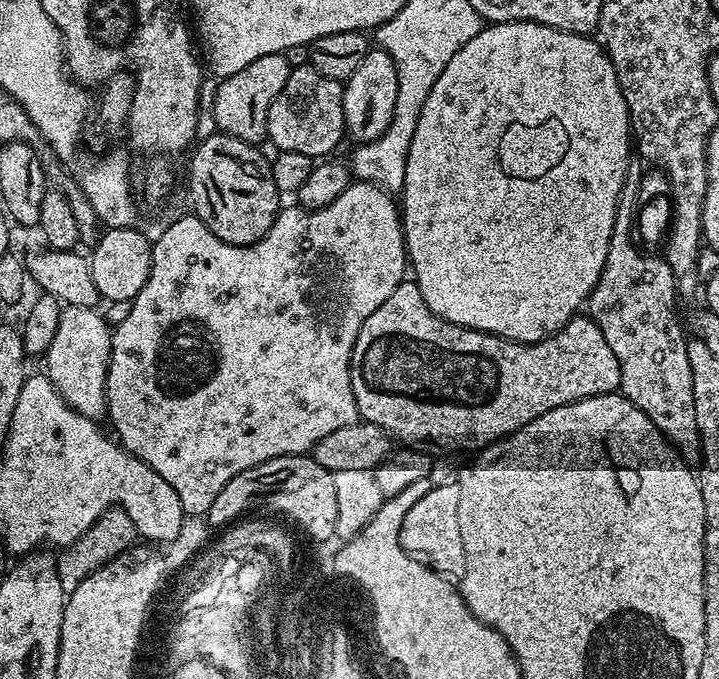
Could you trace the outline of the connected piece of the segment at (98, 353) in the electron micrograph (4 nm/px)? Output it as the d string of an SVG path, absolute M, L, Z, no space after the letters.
M65 307L46 353L46 375L62 398L78 414L99 421L108 406L106 378L112 353L112 328L93 308Z

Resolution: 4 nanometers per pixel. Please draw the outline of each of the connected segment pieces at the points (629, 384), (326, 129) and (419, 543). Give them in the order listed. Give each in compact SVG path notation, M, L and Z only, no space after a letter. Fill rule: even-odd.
M639 159L629 160L610 246L606 250L606 266L602 266L602 274L588 295L586 312L598 330L602 330L610 350L614 350L614 358L618 358L619 391L658 426L669 444L683 456L684 463L692 466L700 459L700 435L698 418L694 418L688 340L676 318L676 279L668 263L659 255L647 256L639 252L633 236L639 183L645 171Z
M310 66L294 68L286 78L286 86L282 86L282 94L270 106L267 139L272 140L273 149L328 158L345 136L344 84L318 74Z
M454 482L433 485L406 512L402 526L399 528L399 545L404 550L415 556L423 556L422 554L424 554L423 559L429 567L450 578L464 576L466 570L462 534L459 533L458 525L458 490L459 485Z

